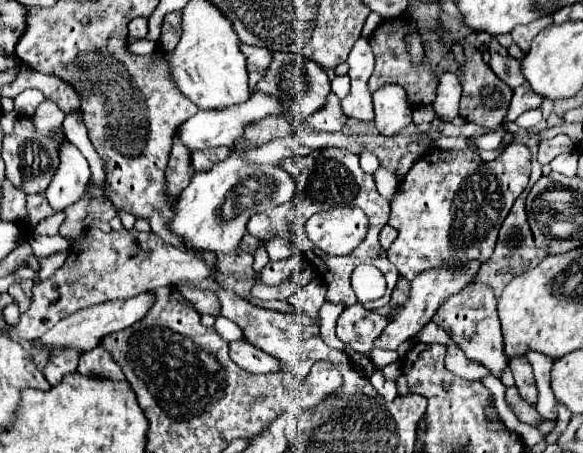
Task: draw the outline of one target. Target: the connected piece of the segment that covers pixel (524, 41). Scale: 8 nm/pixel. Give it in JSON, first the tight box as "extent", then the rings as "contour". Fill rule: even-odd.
{"extent":[512,17,552,53],"contour":[[[540,17],[528,25],[518,25],[516,29],[512,29],[512,39],[514,43],[526,53],[530,49],[530,41],[546,27],[552,25],[552,17]]]}

